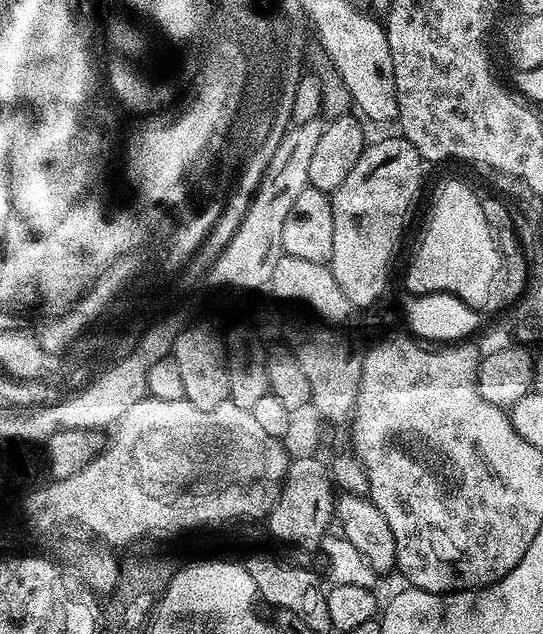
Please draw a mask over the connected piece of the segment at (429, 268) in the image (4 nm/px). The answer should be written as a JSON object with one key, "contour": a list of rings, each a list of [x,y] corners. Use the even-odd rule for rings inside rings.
{"contour":[[[443,181],[431,206],[427,209],[427,222],[423,225],[423,238],[415,249],[415,258],[407,269],[408,294],[448,293],[467,302],[467,305],[478,311],[488,308],[489,287],[493,283],[493,275],[497,275],[499,266],[499,248],[493,243],[493,235],[489,231],[489,223],[485,223],[481,203],[483,197],[475,194],[471,185],[463,181]]]}

